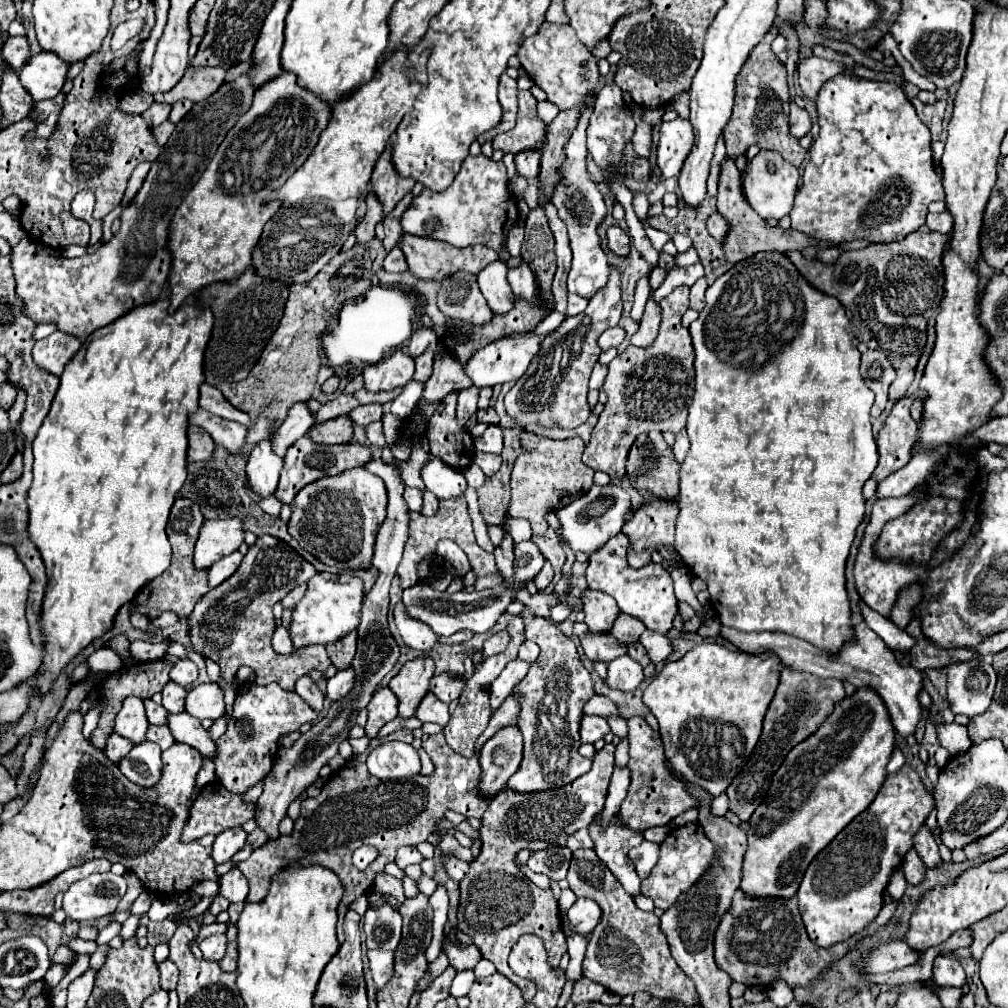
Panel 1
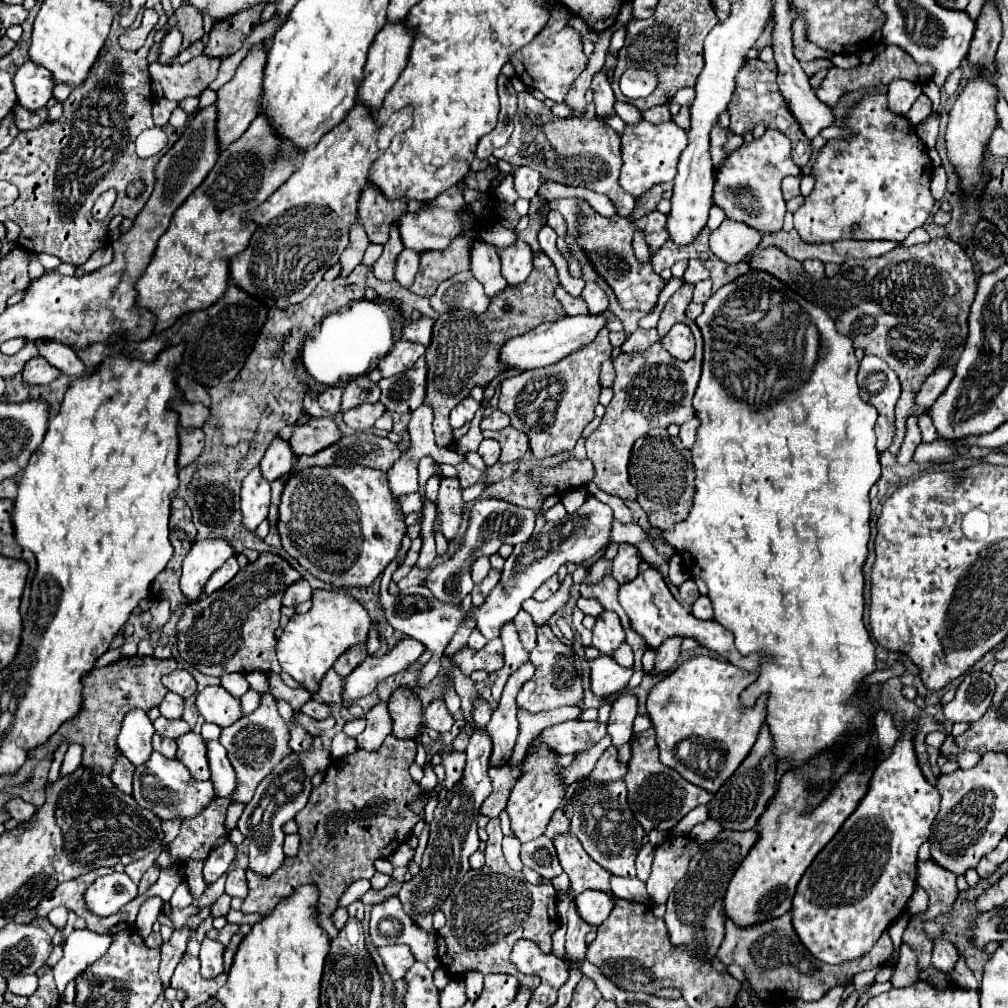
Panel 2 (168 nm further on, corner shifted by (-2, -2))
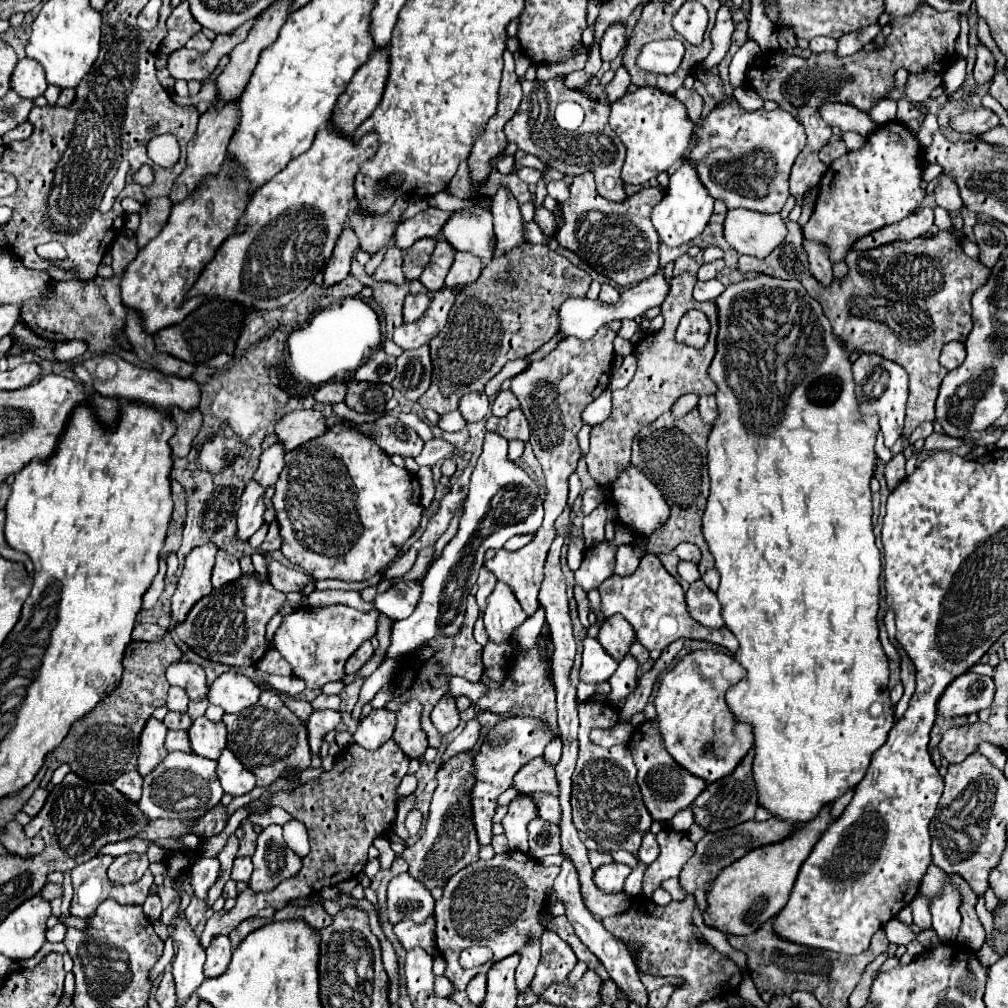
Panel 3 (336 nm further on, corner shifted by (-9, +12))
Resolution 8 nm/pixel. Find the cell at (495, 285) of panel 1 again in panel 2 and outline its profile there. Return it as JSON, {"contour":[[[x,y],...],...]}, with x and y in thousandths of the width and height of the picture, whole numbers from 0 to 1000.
{"contour":[[[473,240],[467,248],[467,270],[481,284],[481,292],[489,296],[503,286],[503,278],[495,268],[495,252],[483,240]]]}

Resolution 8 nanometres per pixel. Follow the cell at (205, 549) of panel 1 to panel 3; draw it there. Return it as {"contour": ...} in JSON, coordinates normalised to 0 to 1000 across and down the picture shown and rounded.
{"contour":[[[202,540],[192,544],[185,552],[183,565],[177,575],[177,583],[171,591],[171,609],[169,609],[169,619],[165,623],[167,627],[173,625],[177,619],[181,619],[188,603],[210,585],[208,569],[210,569],[214,548],[216,544],[212,540]]]}

